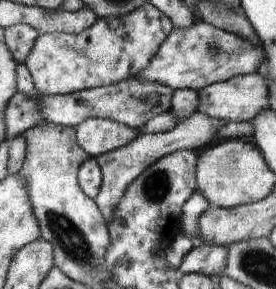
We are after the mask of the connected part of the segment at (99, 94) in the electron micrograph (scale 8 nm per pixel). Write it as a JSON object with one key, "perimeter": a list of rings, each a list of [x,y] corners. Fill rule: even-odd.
{"perimeter":[[[25,63],[18,64],[17,74],[18,92],[37,98],[39,104],[41,104],[41,114],[43,114],[50,123],[56,125],[76,127],[90,118],[102,118],[125,123],[139,130],[154,116],[170,113],[173,108],[173,106],[171,106],[173,89],[164,84],[157,84],[157,82],[145,80],[145,78],[133,77],[119,84],[83,90],[83,92],[69,94],[69,96],[43,96],[43,94],[39,94],[39,90],[35,88],[33,75]]]}

